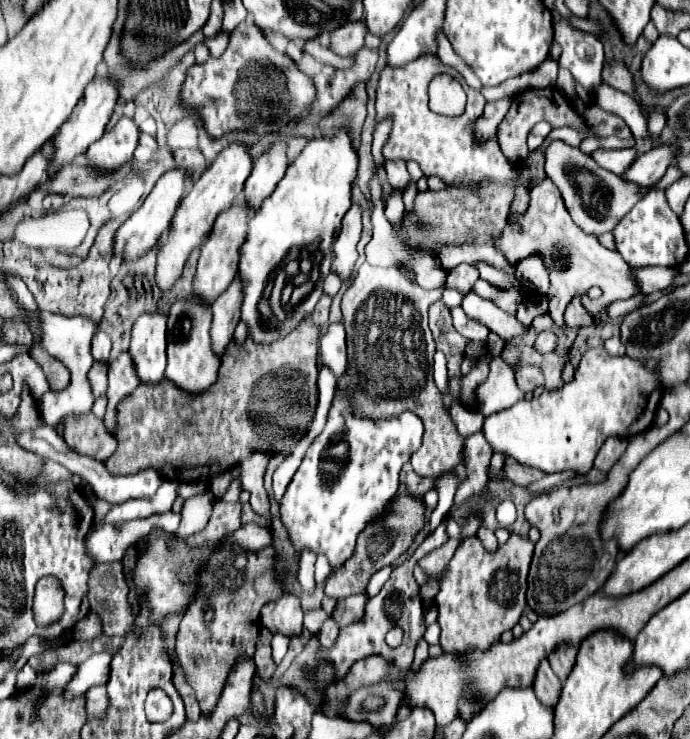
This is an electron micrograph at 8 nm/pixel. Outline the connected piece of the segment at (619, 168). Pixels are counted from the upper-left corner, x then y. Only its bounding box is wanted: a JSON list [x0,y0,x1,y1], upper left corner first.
[592,148,636,174]

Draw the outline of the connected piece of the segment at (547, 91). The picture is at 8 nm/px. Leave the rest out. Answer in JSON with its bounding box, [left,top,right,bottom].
[500,88,588,162]

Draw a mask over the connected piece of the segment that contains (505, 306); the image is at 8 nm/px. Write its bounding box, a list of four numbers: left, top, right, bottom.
[472,279,523,314]

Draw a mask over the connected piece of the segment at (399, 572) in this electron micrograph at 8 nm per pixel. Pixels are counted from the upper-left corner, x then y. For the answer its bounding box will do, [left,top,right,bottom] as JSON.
[324,512,450,678]

